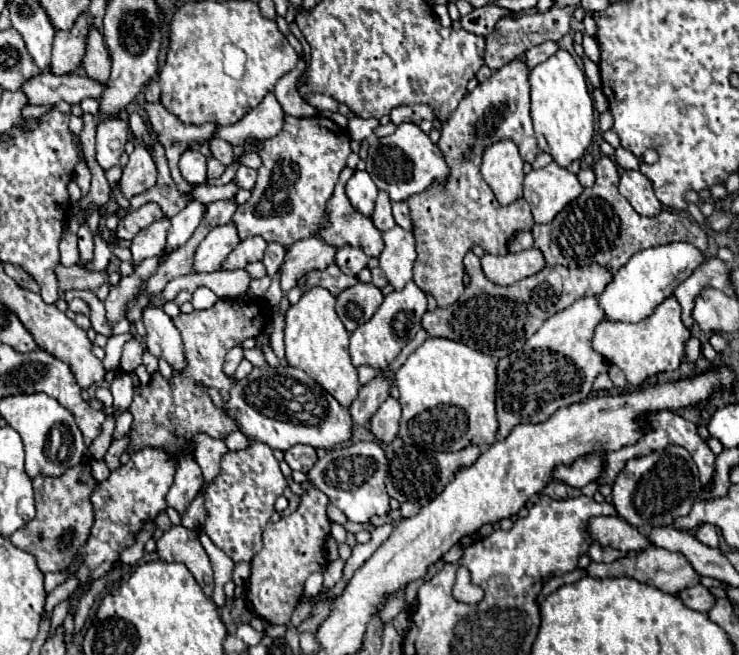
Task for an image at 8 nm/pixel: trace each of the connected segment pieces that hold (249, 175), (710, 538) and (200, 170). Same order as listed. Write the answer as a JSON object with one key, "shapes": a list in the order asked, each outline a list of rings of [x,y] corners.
{"shapes":[[[[240,165],[234,179],[236,179],[236,183],[238,183],[242,189],[252,189],[254,183],[256,183],[256,169],[250,169],[250,167]]],[[[708,523],[700,525],[700,527],[696,529],[694,537],[696,537],[698,541],[702,541],[704,545],[708,545],[708,547],[718,547],[718,529],[716,529],[714,525],[708,525]]],[[[186,149],[180,157],[180,173],[192,185],[206,183],[206,157],[198,149]]]]}

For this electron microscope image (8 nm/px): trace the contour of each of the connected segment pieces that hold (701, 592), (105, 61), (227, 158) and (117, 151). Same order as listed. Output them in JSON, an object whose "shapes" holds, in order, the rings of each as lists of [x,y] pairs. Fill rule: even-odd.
{"shapes":[[[[694,585],[694,587],[688,587],[684,591],[678,593],[678,597],[684,601],[684,605],[688,605],[690,609],[696,609],[696,611],[702,611],[702,613],[708,613],[712,609],[712,605],[716,603],[714,595],[710,593],[708,587],[704,585]]],[[[92,27],[88,37],[86,37],[86,53],[82,59],[82,69],[86,71],[86,77],[94,79],[94,81],[108,81],[110,75],[110,59],[104,47],[104,39],[102,35]]],[[[214,139],[214,141],[210,143],[210,151],[212,151],[212,155],[214,155],[222,165],[226,165],[226,167],[234,163],[234,149],[232,149],[232,145],[228,145],[226,141]]],[[[120,117],[98,125],[98,129],[96,129],[96,161],[104,171],[118,165],[118,159],[124,153],[126,141],[128,141],[128,123],[124,123]]]]}

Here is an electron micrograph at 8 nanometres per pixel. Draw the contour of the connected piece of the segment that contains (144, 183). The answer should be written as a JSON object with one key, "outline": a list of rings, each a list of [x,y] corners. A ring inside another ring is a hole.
{"outline":[[[136,145],[136,149],[130,153],[128,165],[122,171],[122,179],[120,179],[122,193],[130,195],[130,199],[138,193],[144,193],[150,187],[154,187],[156,177],[158,171],[146,145]]]}

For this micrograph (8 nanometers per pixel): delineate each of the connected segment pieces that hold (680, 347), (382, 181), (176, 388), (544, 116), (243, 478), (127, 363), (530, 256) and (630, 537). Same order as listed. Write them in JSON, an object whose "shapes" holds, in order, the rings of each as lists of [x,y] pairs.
{"shapes":[[[[668,297],[664,303],[656,307],[656,311],[650,317],[638,323],[598,323],[592,337],[592,347],[608,363],[620,367],[630,385],[642,387],[642,381],[646,381],[648,377],[680,367],[680,363],[684,361],[686,339],[690,339],[690,331],[684,327],[680,319],[680,303],[676,301],[676,297]]],[[[400,123],[392,135],[372,139],[366,159],[366,171],[370,173],[376,187],[386,191],[392,201],[406,201],[410,195],[422,193],[434,179],[444,181],[448,177],[448,167],[440,149],[414,123]]],[[[220,299],[206,311],[194,309],[192,313],[180,313],[172,319],[184,339],[186,367],[182,371],[174,371],[172,379],[164,379],[160,373],[154,373],[148,385],[138,385],[134,389],[134,401],[128,407],[134,417],[128,433],[128,453],[154,447],[176,461],[182,451],[194,451],[194,435],[198,433],[226,439],[228,433],[238,431],[236,419],[230,417],[226,409],[212,403],[208,389],[218,389],[224,403],[230,399],[230,387],[236,379],[222,371],[224,355],[244,339],[258,337],[264,331],[270,321],[270,311],[266,309],[268,305],[264,299]]],[[[560,49],[556,55],[538,63],[530,71],[532,85],[532,121],[538,145],[544,153],[550,153],[560,167],[568,167],[580,159],[592,143],[594,133],[594,105],[588,93],[586,75],[574,57]]],[[[256,441],[244,451],[226,453],[222,457],[220,475],[206,487],[206,493],[204,493],[206,511],[208,511],[206,523],[204,523],[204,531],[210,535],[214,545],[218,545],[234,563],[252,561],[252,557],[262,549],[262,531],[264,531],[266,523],[270,521],[270,517],[274,513],[274,503],[282,495],[286,485],[288,485],[288,481],[286,481],[286,477],[280,471],[280,463],[272,455],[272,449],[266,447],[264,443]]],[[[136,339],[126,341],[124,349],[122,349],[122,359],[120,359],[120,369],[124,373],[134,373],[134,369],[138,365],[142,365],[142,345]]],[[[534,247],[522,253],[506,253],[502,257],[484,253],[480,257],[480,263],[484,275],[496,285],[512,285],[546,267],[542,253]]],[[[618,515],[590,519],[590,535],[602,547],[614,547],[624,553],[644,551],[650,545],[648,537],[640,529],[632,527]]]]}

